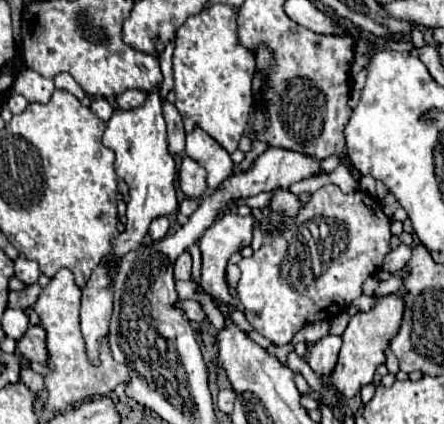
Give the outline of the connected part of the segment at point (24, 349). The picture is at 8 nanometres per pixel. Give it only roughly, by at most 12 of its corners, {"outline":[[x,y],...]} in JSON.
{"outline":[[29,326],[17,352],[29,362],[47,362],[45,332]]}

